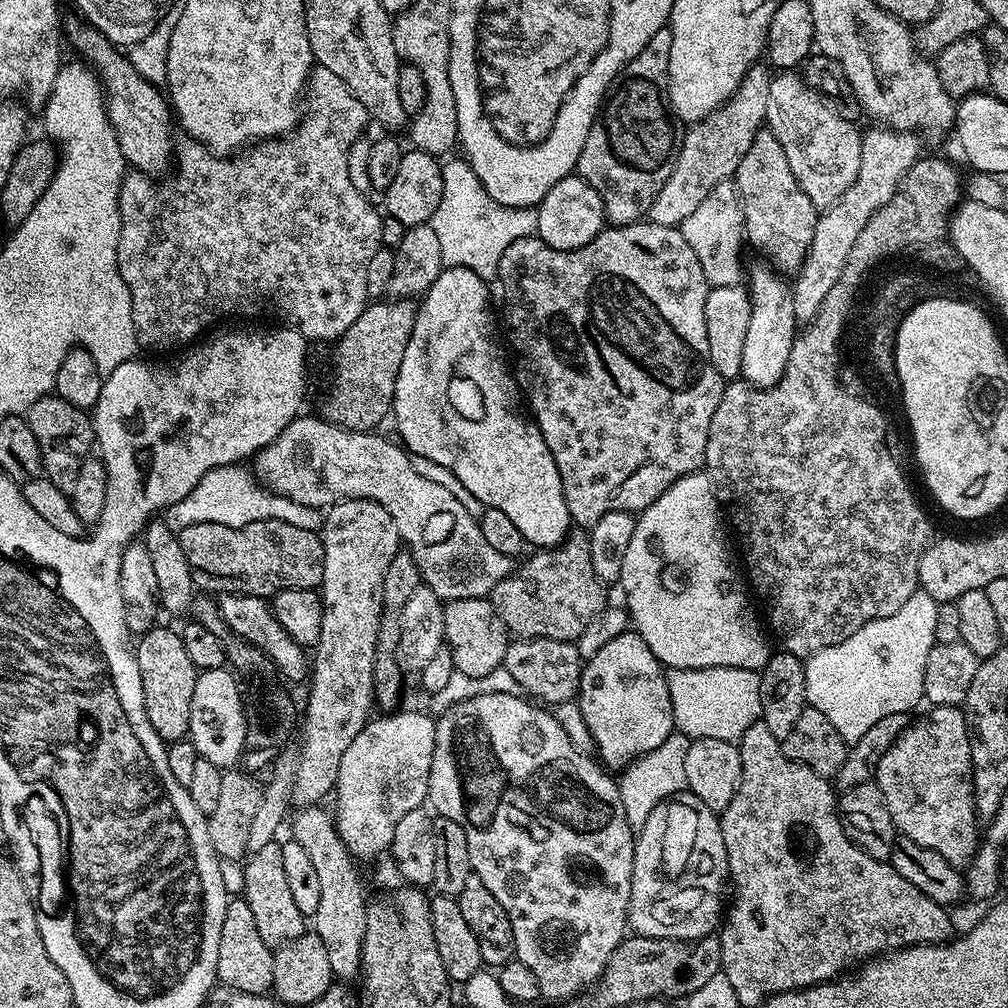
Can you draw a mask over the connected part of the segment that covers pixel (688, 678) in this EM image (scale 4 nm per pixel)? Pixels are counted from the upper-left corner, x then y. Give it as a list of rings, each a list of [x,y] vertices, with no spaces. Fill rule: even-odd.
[[[704,667],[673,668],[667,673],[672,722],[677,733],[684,733],[690,741],[719,738],[735,743],[740,736],[761,719],[760,674],[751,668]]]

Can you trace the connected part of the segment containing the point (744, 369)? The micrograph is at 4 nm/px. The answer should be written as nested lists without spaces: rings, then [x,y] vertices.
[[[759,263],[750,268],[746,276],[748,297],[752,305],[750,328],[746,330],[746,343],[742,346],[740,376],[756,388],[769,388],[779,382],[786,370],[790,350],[798,335],[798,321],[794,314],[792,289],[787,283],[784,285],[785,277],[767,263]]]

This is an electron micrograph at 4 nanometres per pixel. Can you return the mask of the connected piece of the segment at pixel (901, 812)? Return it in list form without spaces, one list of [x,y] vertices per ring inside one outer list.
[[[932,706],[927,710],[929,712],[925,716],[917,720],[915,717],[894,742],[894,746],[890,746],[890,750],[880,756],[874,782],[878,790],[882,790],[882,798],[886,798],[886,810],[890,810],[890,818],[903,839],[918,842],[918,846],[926,846],[926,850],[942,854],[946,862],[963,869],[972,861],[978,843],[978,817],[972,781],[972,739],[968,737],[968,724],[959,707]]]

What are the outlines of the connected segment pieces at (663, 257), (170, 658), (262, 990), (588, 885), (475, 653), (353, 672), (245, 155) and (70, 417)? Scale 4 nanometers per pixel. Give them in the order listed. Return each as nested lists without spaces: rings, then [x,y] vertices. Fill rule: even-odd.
[[[637,222],[634,224],[622,224],[619,226],[605,227],[590,242],[586,242],[586,246],[575,248],[574,250],[554,250],[550,246],[546,246],[546,242],[542,242],[540,237],[533,234],[523,236],[514,242],[510,242],[510,246],[506,246],[506,254],[502,254],[502,262],[498,262],[498,270],[496,271],[495,287],[500,287],[500,300],[498,296],[498,312],[502,317],[502,328],[508,331],[508,340],[506,336],[506,344],[516,355],[516,364],[514,360],[514,375],[516,383],[522,393],[523,399],[532,407],[530,411],[531,419],[536,421],[538,430],[542,434],[542,438],[546,442],[546,446],[550,450],[550,454],[554,458],[554,466],[558,466],[558,474],[562,478],[562,490],[566,498],[566,506],[568,512],[572,515],[573,525],[585,524],[591,526],[598,522],[598,518],[602,518],[602,514],[613,512],[614,510],[622,510],[639,514],[652,505],[659,496],[667,490],[674,482],[678,482],[678,478],[689,476],[691,472],[699,472],[704,468],[704,459],[706,458],[706,438],[710,434],[710,418],[714,418],[714,410],[718,410],[718,402],[722,402],[722,394],[724,393],[724,385],[726,383],[723,376],[718,374],[718,370],[714,370],[714,366],[708,357],[708,347],[706,346],[706,298],[708,297],[709,285],[706,282],[706,274],[702,274],[702,262],[698,262],[698,254],[694,254],[694,250],[690,246],[690,242],[686,242],[686,238],[681,234],[679,227],[671,228],[670,226],[662,226],[651,222]]]
[[[157,626],[145,632],[135,641],[134,651],[138,662],[138,674],[142,674],[142,694],[146,706],[146,718],[161,740],[171,742],[185,739],[190,726],[190,702],[194,698],[194,682],[198,669],[190,662],[186,646],[182,646],[179,631]]]
[[[243,898],[229,899],[226,906],[226,919],[222,922],[222,938],[218,938],[217,981],[223,987],[242,990],[246,994],[265,994],[274,982],[274,952],[262,942],[254,914]]]
[[[483,692],[474,698],[466,698],[462,702],[458,702],[454,706],[450,706],[445,712],[439,713],[435,717],[436,729],[434,730],[434,758],[430,762],[430,778],[428,779],[428,798],[427,803],[430,805],[431,811],[437,816],[445,816],[454,822],[458,822],[458,826],[462,826],[462,830],[466,830],[466,842],[470,846],[470,862],[472,863],[472,871],[475,876],[482,878],[482,882],[489,888],[490,894],[494,894],[494,898],[498,898],[498,902],[502,902],[502,910],[506,910],[506,914],[510,918],[510,930],[514,934],[514,946],[516,947],[515,959],[521,960],[526,966],[530,966],[530,970],[534,974],[534,978],[538,978],[538,986],[540,987],[541,997],[548,1000],[568,1000],[581,995],[585,990],[592,987],[599,980],[602,970],[610,954],[614,954],[616,947],[626,938],[626,929],[629,927],[628,922],[628,903],[630,902],[630,890],[632,889],[632,871],[634,870],[634,850],[636,842],[634,839],[634,829],[628,823],[626,818],[626,810],[622,806],[622,794],[620,793],[619,783],[615,779],[608,777],[609,773],[592,756],[582,754],[578,750],[574,750],[574,746],[570,742],[570,738],[566,734],[566,730],[562,730],[562,726],[557,722],[555,715],[547,707],[537,706],[531,699],[525,698],[523,695],[511,692],[510,694],[494,694],[493,692]]]
[[[458,598],[444,605],[444,642],[452,655],[455,671],[470,678],[482,678],[503,665],[510,633],[502,618],[498,618],[491,599]]]
[[[341,500],[339,504],[333,504],[327,509],[322,520],[322,539],[324,561],[322,582],[318,591],[324,601],[324,613],[322,634],[314,646],[314,655],[310,660],[308,701],[302,704],[302,723],[298,728],[300,757],[291,801],[297,809],[319,805],[323,801],[320,799],[335,789],[342,754],[346,754],[350,742],[358,738],[358,734],[370,719],[368,711],[374,708],[374,658],[378,646],[380,619],[384,616],[382,578],[386,578],[386,566],[390,566],[390,558],[394,558],[394,554],[402,548],[394,518],[390,518],[388,511],[373,500]]]
[[[305,111],[291,132],[253,143],[229,156],[214,153],[197,140],[184,138],[184,141],[181,144],[179,141],[174,148],[174,175],[163,182],[150,176],[143,176],[141,172],[135,170],[129,171],[120,182],[118,270],[122,282],[126,282],[130,290],[137,345],[141,349],[176,347],[179,349],[195,341],[205,331],[203,328],[207,324],[212,324],[223,316],[273,316],[276,319],[273,321],[296,329],[308,342],[313,342],[312,340],[335,342],[342,334],[346,334],[346,330],[350,330],[350,326],[358,322],[358,318],[370,303],[366,290],[366,266],[370,266],[370,258],[374,258],[376,251],[382,247],[381,213],[378,208],[376,213],[375,206],[368,204],[369,197],[365,193],[354,190],[354,182],[350,182],[350,170],[346,170],[350,146],[354,141],[361,139],[365,132],[366,130],[346,130],[346,120],[336,120],[336,114],[310,114]]]
[[[49,394],[40,396],[38,402],[28,407],[26,419],[30,430],[34,430],[34,438],[38,438],[38,450],[42,454],[43,475],[47,476],[54,486],[71,489],[74,478],[78,478],[78,470],[84,460],[89,459],[94,448],[92,418],[85,409],[70,406],[62,397]]]

